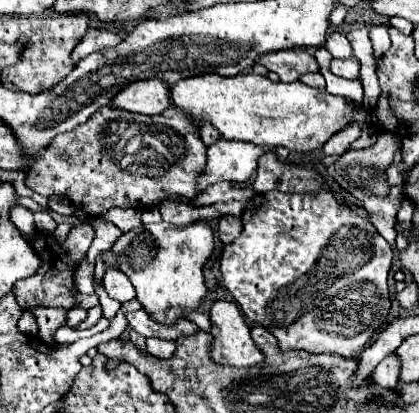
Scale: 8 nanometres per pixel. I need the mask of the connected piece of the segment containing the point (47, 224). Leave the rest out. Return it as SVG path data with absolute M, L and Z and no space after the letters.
M40 211L40 213L34 213L34 219L36 219L36 227L40 231L54 231L56 229L56 221L50 217L50 213L46 211Z

